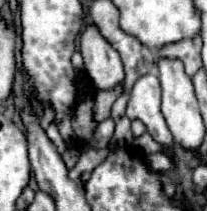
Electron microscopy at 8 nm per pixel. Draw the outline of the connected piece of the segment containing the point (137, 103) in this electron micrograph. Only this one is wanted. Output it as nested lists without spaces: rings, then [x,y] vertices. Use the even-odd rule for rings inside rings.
[[[145,74],[133,84],[127,102],[127,118],[141,120],[155,142],[161,142],[165,148],[173,146],[173,136],[161,114],[161,86],[155,74]]]

